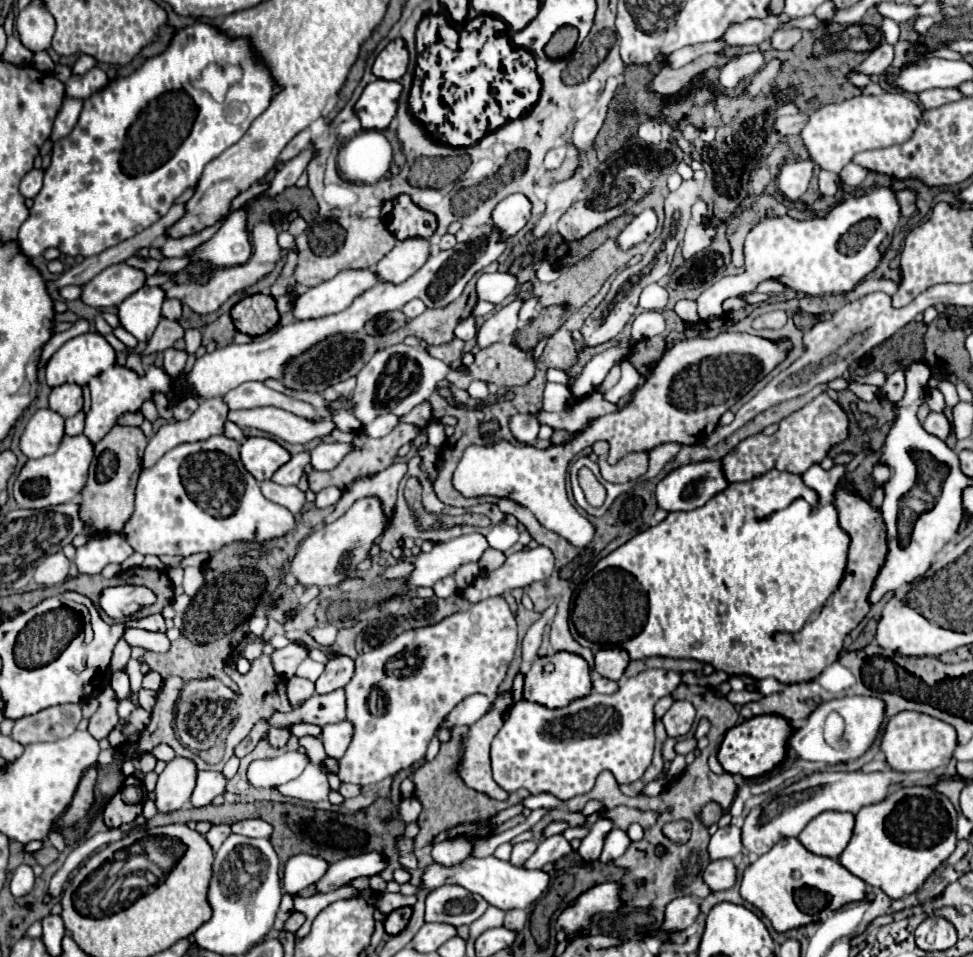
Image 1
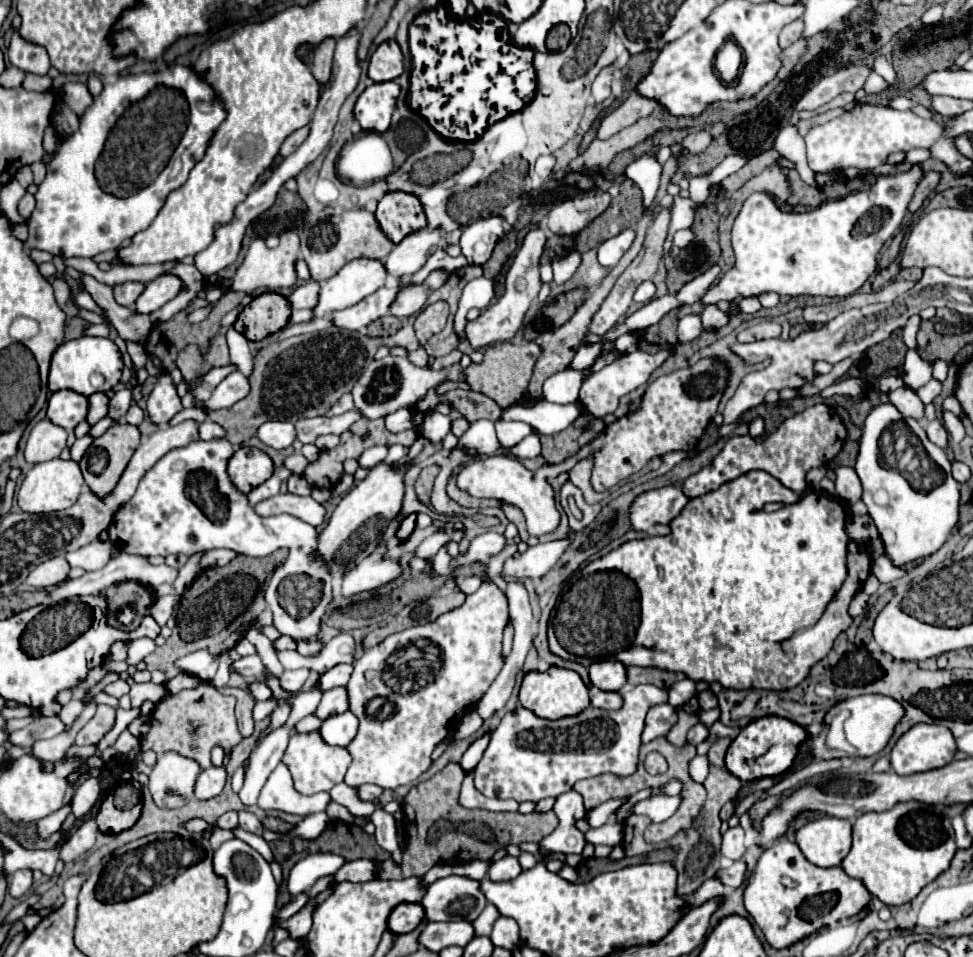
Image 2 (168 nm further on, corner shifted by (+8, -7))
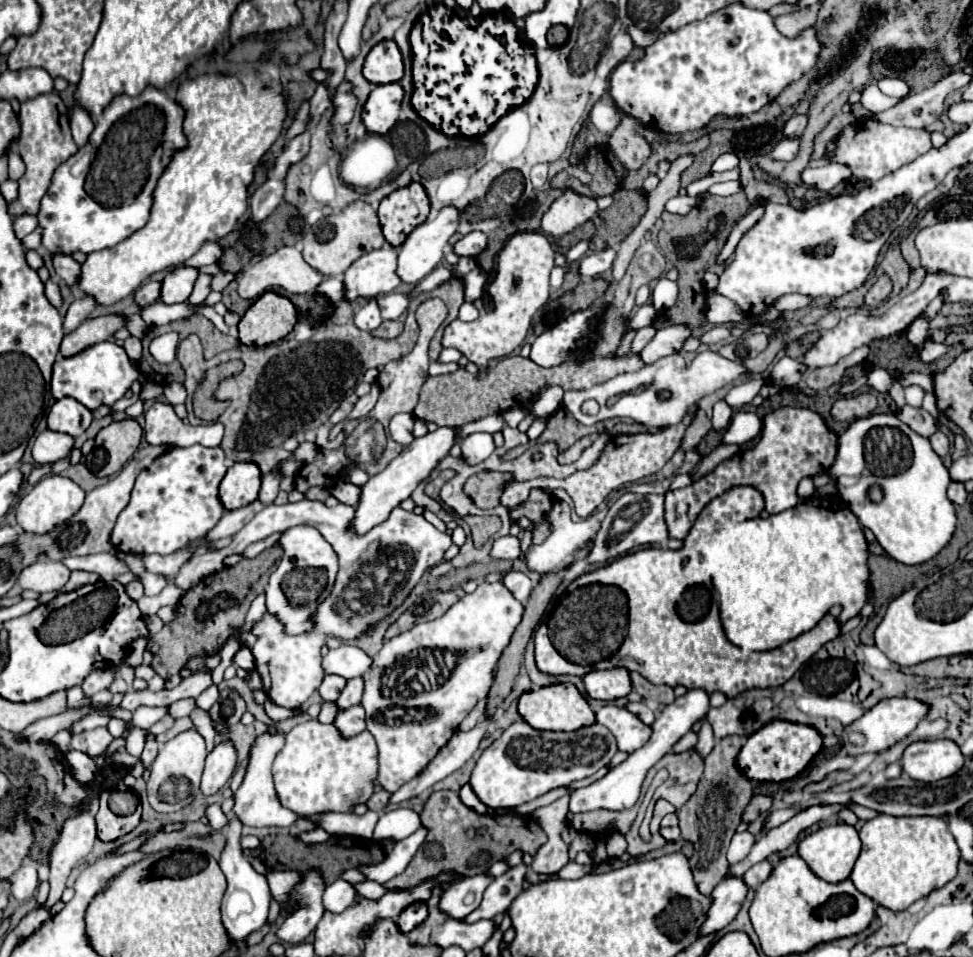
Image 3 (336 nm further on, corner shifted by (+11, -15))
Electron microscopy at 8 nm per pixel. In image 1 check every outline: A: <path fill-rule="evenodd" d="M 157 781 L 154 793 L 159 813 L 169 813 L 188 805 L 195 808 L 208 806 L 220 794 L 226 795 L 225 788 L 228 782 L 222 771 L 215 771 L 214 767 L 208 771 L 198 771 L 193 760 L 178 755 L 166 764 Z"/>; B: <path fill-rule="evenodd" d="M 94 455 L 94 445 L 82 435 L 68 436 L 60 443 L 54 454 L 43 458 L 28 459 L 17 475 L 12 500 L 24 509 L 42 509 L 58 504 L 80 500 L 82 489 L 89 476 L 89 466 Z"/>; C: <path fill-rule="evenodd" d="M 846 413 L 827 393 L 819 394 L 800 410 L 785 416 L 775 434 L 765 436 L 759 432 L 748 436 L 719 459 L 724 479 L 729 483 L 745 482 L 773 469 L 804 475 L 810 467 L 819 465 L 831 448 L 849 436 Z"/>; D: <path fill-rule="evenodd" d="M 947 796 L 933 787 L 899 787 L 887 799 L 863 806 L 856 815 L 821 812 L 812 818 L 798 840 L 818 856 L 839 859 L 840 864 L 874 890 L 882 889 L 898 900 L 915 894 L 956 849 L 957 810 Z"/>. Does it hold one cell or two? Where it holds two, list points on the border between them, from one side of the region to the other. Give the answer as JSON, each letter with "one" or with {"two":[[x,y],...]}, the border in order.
{"A":{"two":[[198,771],[196,773],[195,785],[189,797],[190,804]]},"B":"one","C":"one","D":{"two":[[855,815],[851,838],[845,845],[839,858]]}}

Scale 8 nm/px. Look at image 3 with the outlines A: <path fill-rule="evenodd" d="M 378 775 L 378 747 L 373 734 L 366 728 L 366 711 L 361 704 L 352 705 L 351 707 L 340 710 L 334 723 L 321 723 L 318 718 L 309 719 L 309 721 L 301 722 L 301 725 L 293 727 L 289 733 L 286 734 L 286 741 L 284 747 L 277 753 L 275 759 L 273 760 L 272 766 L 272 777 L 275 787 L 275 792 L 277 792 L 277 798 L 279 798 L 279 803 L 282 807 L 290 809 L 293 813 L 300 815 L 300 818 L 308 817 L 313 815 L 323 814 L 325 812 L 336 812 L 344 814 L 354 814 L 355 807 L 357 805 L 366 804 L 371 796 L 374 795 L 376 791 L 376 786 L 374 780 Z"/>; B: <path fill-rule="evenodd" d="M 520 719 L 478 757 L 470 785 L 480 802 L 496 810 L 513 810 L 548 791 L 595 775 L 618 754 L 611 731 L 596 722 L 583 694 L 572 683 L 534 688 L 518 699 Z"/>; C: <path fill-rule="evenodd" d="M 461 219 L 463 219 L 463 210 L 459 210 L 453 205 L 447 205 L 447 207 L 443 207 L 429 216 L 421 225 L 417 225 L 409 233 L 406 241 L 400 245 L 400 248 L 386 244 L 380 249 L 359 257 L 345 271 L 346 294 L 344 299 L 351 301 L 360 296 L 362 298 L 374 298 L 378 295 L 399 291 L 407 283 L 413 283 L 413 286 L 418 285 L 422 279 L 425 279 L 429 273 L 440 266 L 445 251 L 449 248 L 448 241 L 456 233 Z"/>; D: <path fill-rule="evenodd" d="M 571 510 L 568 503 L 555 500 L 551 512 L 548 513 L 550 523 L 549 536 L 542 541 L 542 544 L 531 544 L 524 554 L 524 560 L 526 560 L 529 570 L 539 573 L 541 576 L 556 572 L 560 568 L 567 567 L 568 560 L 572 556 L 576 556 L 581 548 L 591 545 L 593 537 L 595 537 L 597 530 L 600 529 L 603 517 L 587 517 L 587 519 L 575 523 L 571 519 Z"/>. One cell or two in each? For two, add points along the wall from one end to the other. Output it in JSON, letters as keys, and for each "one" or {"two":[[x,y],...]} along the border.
{"A":{"two":[[334,723],[344,736],[352,736],[365,728]]},"B":{"two":[[521,718],[534,728],[553,731],[577,730],[582,726],[595,723]]},"C":{"two":[[398,248],[396,275],[403,285]]},"D":"one"}

